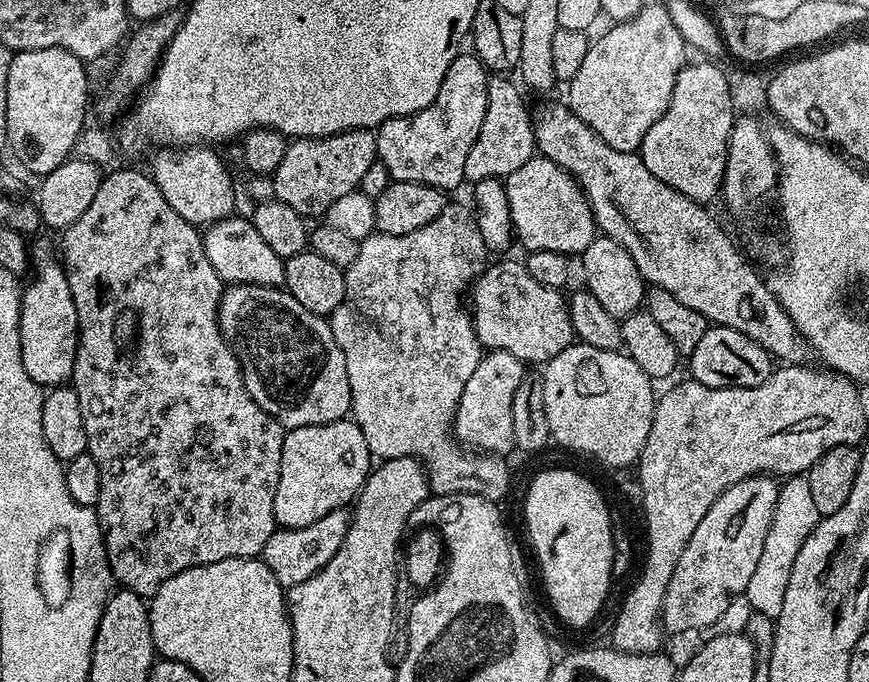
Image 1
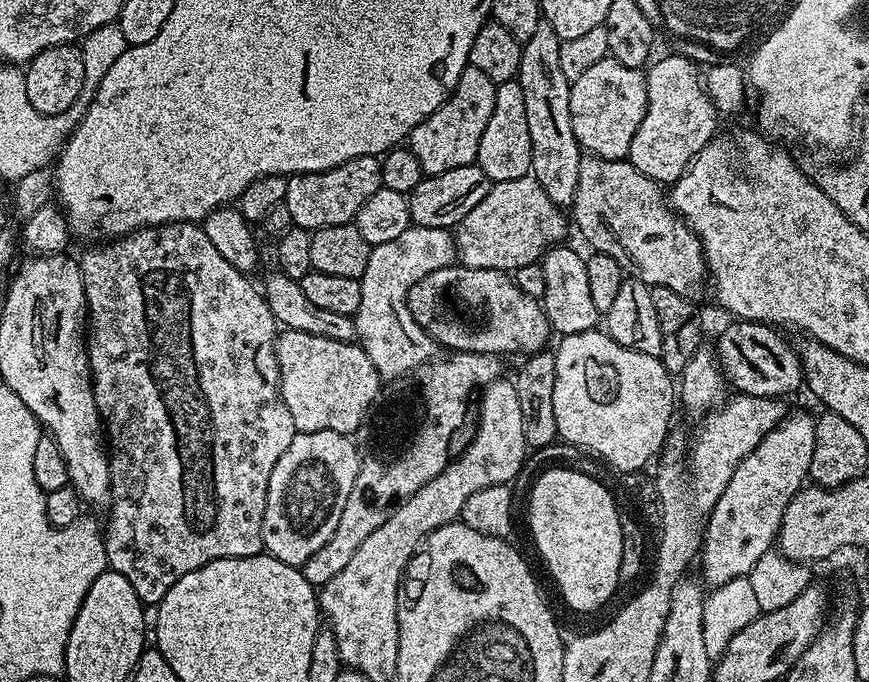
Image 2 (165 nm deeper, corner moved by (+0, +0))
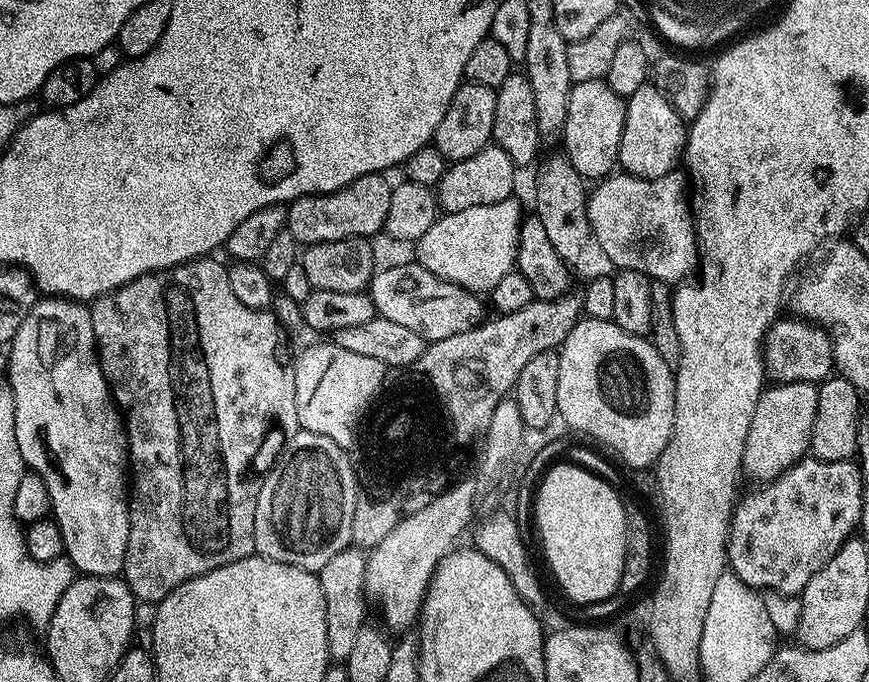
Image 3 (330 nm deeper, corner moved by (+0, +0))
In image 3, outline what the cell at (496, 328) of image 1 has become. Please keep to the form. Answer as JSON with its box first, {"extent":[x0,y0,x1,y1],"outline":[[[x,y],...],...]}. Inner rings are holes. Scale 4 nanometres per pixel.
{"extent":[370,262,480,342],"outline":[[[415,262],[396,264],[393,268],[381,267],[372,278],[370,295],[377,316],[390,318],[390,322],[398,322],[409,330],[414,330],[414,334],[422,334],[425,342],[465,332],[477,323],[476,315],[480,312],[480,304],[476,301],[479,299],[473,293],[456,284],[439,280]]]}

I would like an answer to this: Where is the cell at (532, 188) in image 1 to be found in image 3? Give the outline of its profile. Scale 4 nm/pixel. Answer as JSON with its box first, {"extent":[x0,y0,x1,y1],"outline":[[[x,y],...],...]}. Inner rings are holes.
{"extent":[415,198,522,294],"outline":[[[516,198],[494,202],[490,206],[470,206],[470,210],[444,212],[420,240],[415,241],[415,263],[421,264],[439,280],[456,284],[473,294],[491,293],[494,286],[516,263],[516,243],[522,219]]]}

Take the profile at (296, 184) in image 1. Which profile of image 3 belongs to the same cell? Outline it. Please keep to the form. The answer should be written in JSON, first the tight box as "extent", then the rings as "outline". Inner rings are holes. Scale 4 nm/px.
{"extent":[286,172,393,246],"outline":[[[378,172],[366,174],[336,192],[321,192],[314,196],[303,196],[292,201],[291,204],[287,205],[288,227],[286,231],[301,246],[317,244],[318,242],[338,242],[339,240],[354,238],[355,236],[375,237],[375,232],[379,233],[383,229],[386,222],[386,214],[390,211],[390,194],[392,193],[393,185],[391,183],[388,184],[388,178],[387,175]]]}

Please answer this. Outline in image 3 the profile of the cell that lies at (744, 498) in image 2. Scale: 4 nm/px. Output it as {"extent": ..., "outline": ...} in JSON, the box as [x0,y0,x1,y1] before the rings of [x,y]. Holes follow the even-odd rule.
{"extent":[743,382,818,482],"outline":[[[790,382],[789,384],[773,383],[765,387],[758,398],[758,406],[754,410],[754,418],[750,422],[750,434],[746,434],[746,450],[744,451],[743,471],[748,472],[756,482],[767,482],[781,476],[787,468],[809,455],[812,447],[812,431],[814,430],[814,414],[818,410],[817,385],[806,382]]]}

